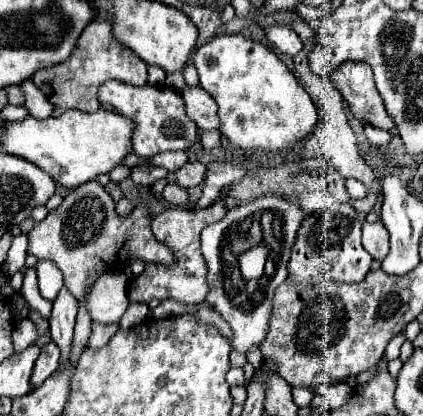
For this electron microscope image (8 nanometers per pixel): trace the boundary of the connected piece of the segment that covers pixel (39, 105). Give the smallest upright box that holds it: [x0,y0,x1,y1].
[22,80,54,118]

